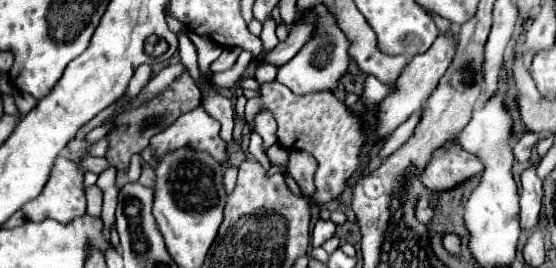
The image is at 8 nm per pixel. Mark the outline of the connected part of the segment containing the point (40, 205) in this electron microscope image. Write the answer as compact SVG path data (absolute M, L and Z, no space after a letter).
M60 155L54 161L54 167L50 171L48 183L44 185L42 193L34 201L28 201L22 207L26 219L28 221L56 219L58 223L70 223L72 219L76 219L80 215L86 215L86 197L84 197L84 191L82 191L82 175L84 175L84 169L82 167L78 167L76 163L72 163L68 157Z

